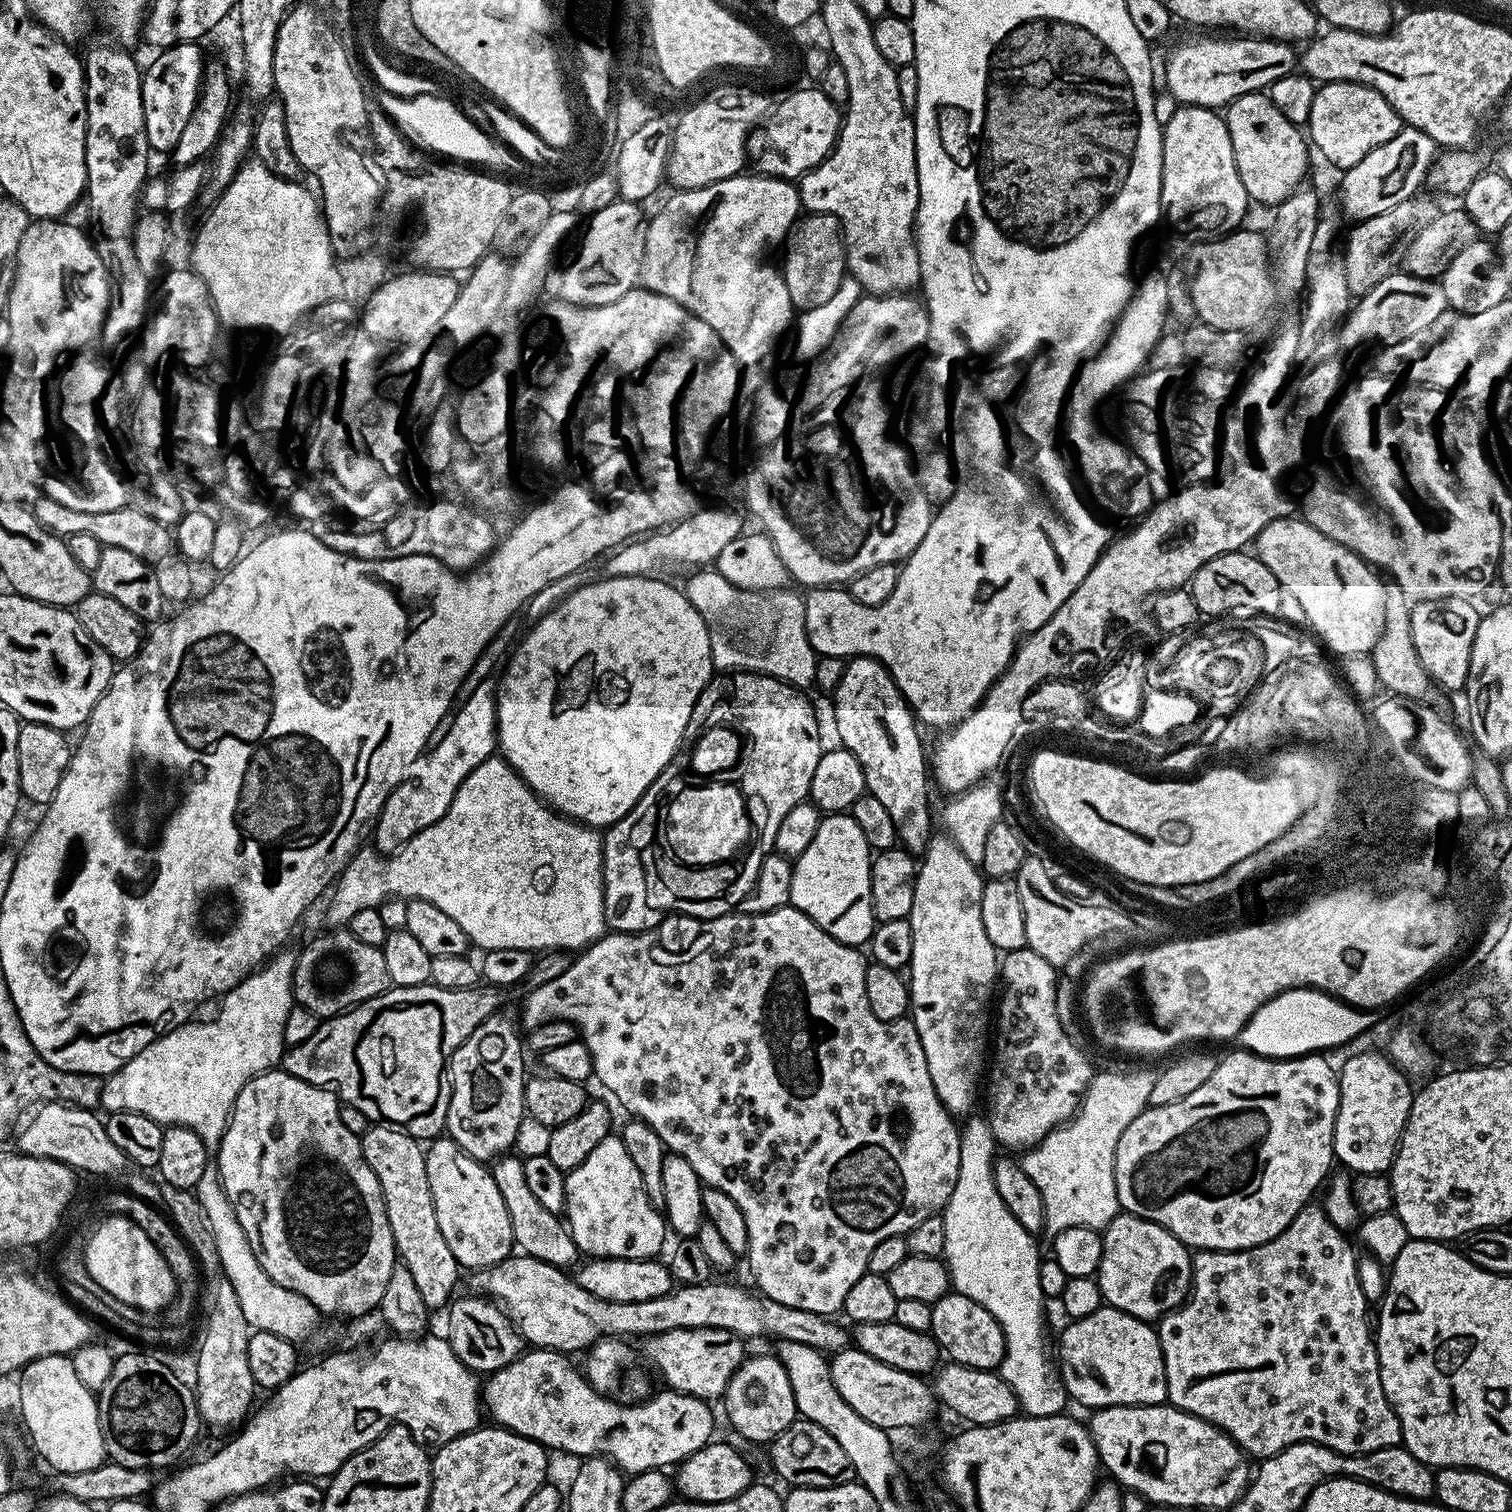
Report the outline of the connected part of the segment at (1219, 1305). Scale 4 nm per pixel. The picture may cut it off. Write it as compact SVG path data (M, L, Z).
M1309 1202L1304 1209L1270 1242L1238 1252L1209 1252L1200 1250L1192 1258L1192 1291L1179 1308L1161 1316L1158 1321L1160 1349L1168 1383L1167 1403L1174 1408L1194 1414L1208 1424L1221 1428L1249 1457L1273 1456L1286 1446L1305 1440L1321 1444L1345 1456L1363 1456L1366 1452L1395 1448L1401 1443L1400 1423L1382 1390L1380 1363L1376 1357L1373 1329L1368 1328L1368 1304L1356 1269L1356 1256L1341 1229L1335 1228L1319 1203Z

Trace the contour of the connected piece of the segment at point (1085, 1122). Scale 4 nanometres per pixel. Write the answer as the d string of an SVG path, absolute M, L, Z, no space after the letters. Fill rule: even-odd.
M1097 1071L1084 1092L1084 1103L1076 1115L1055 1128L1049 1139L1041 1140L1023 1153L1026 1174L1030 1174L1034 1186L1042 1193L1046 1206L1044 1227L1049 1233L1070 1230L1070 1226L1103 1230L1121 1211L1114 1178L1118 1138L1122 1138L1122 1130L1149 1107L1151 1089L1151 1079L1135 1084L1120 1072ZM1080 1148L1089 1148L1092 1152L1080 1152ZM1107 1148L1108 1152L1104 1152Z

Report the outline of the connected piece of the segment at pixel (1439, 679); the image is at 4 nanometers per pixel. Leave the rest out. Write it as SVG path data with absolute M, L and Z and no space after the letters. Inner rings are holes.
M1446 598L1445 600L1417 600L1410 608L1410 638L1414 638L1414 650L1418 650L1418 662L1426 670L1433 685L1445 688L1448 692L1456 692L1468 682L1468 666L1470 650L1474 646L1474 634L1480 625L1481 609L1475 608L1472 600L1462 598Z

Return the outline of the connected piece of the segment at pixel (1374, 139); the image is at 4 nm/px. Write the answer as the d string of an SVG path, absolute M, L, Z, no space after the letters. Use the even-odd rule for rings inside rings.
M1320 84L1308 111L1306 132L1311 147L1315 151L1317 148L1337 170L1343 170L1362 162L1374 146L1390 142L1401 127L1400 115L1390 106L1390 102L1365 84Z

